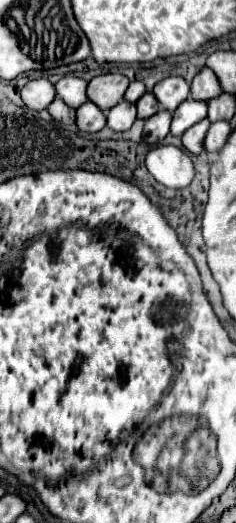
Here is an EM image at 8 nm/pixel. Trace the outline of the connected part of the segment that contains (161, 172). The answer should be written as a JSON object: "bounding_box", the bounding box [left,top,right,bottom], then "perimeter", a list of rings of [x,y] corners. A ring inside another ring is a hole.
{"bounding_box":[146,145,194,189],"perimeter":[[[156,145],[146,155],[146,167],[152,177],[170,189],[184,189],[194,177],[194,165],[186,151],[174,145]]]}

